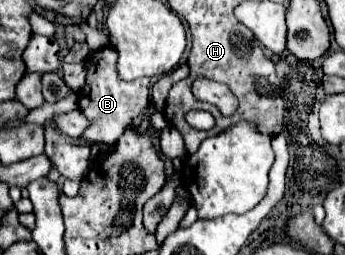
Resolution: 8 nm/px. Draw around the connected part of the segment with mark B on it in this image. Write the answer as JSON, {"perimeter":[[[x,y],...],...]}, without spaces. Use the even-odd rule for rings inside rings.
{"perimeter":[[[110,46],[101,49],[101,54],[108,54],[107,64],[86,65],[86,85],[78,93],[80,111],[92,121],[92,125],[84,131],[84,139],[92,143],[116,143],[118,137],[126,131],[126,127],[144,111],[150,97],[150,79],[138,81],[122,81],[116,69],[117,52]]]}

